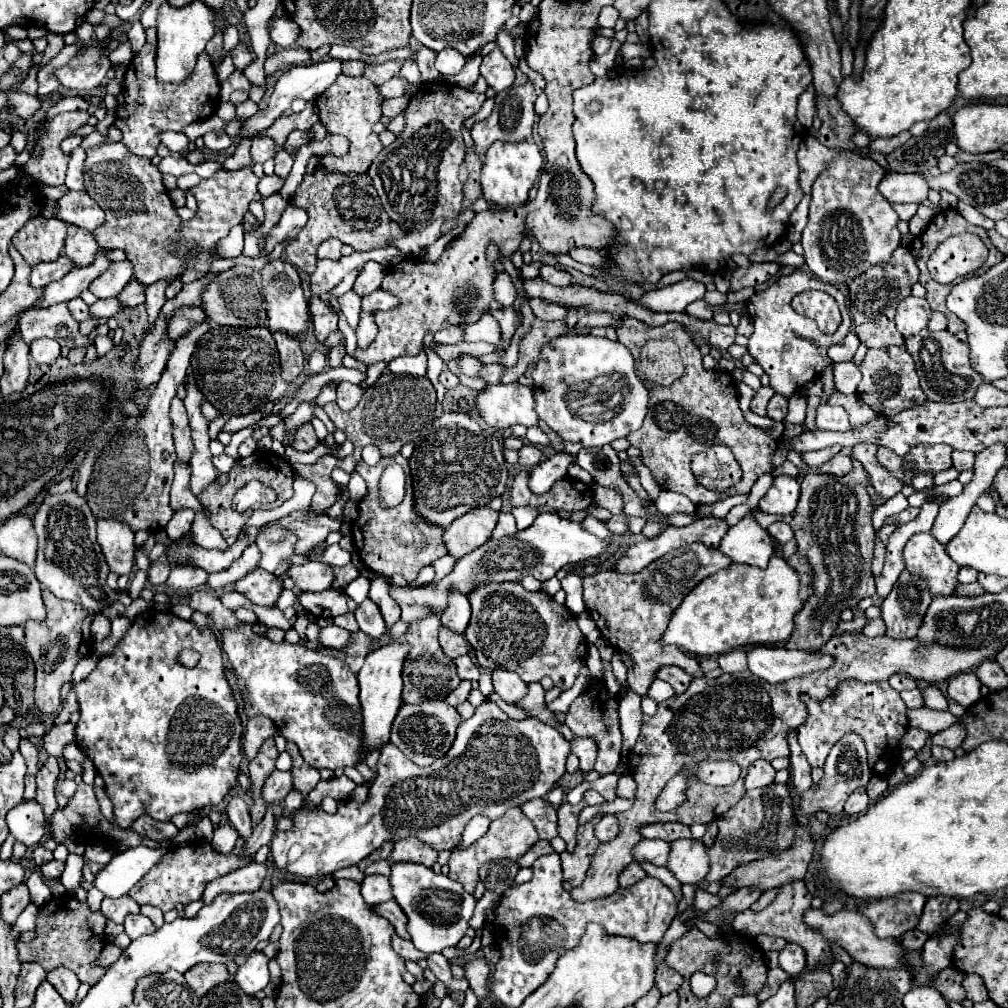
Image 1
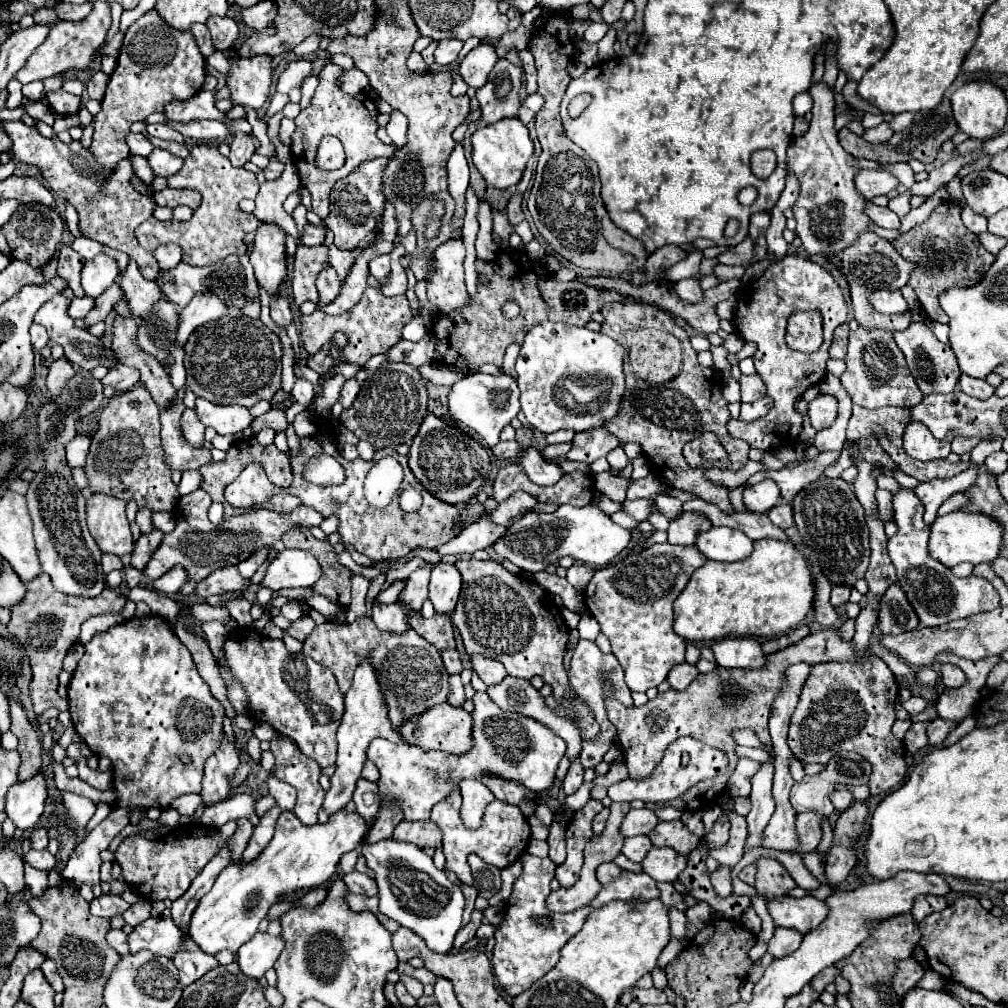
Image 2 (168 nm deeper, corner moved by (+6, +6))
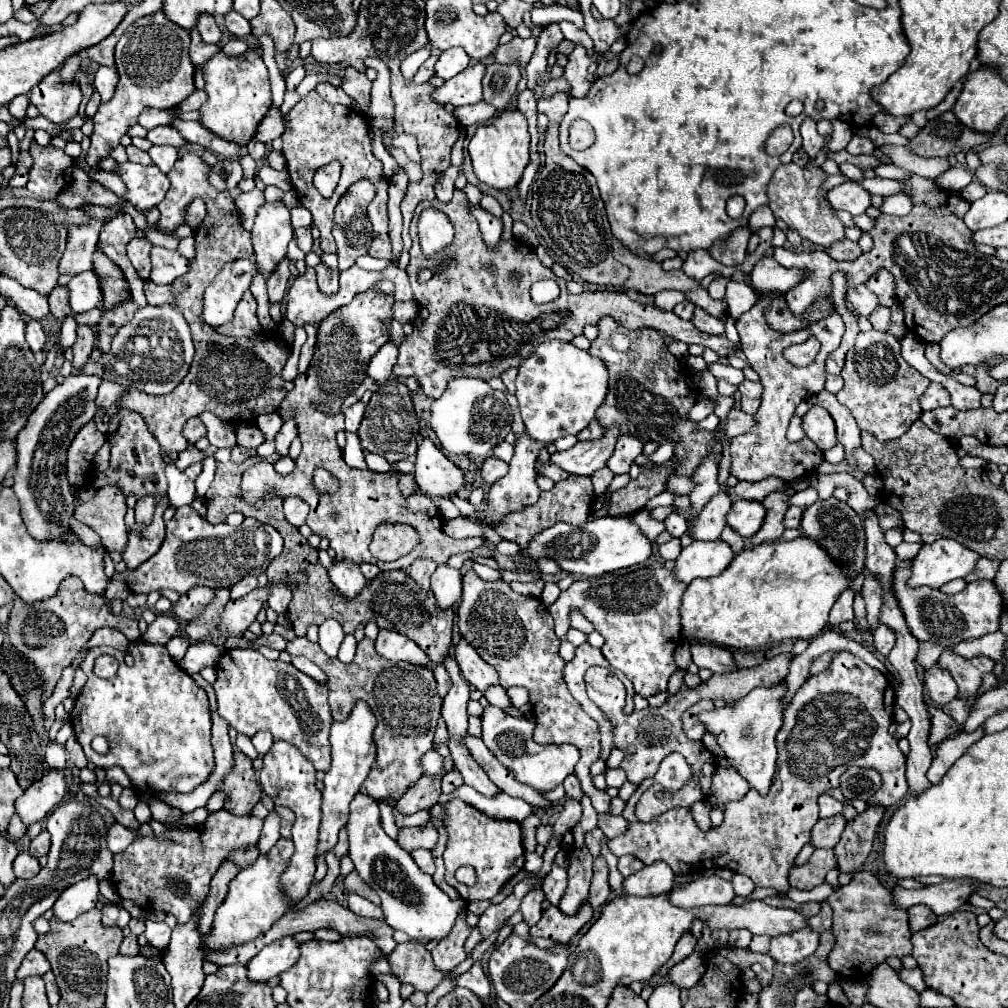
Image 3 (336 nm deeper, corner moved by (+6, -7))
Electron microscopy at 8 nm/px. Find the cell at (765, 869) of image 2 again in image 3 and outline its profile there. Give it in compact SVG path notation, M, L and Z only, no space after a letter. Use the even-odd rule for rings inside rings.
M837 653L831 665L823 673L807 679L803 687L795 693L795 697L791 697L791 703L787 703L785 707L785 721L777 735L777 771L767 795L759 795L759 791L751 789L741 799L741 803L729 803L725 807L725 819L719 827L713 827L705 833L705 831L699 831L689 809L681 809L681 807L671 809L651 819L649 823L641 823L635 817L635 805L641 793L647 787L651 787L651 779L647 779L637 787L637 791L627 801L623 817L627 819L629 827L625 835L619 835L609 841L611 853L617 857L635 855L645 865L651 865L655 861L665 861L675 873L695 873L699 869L709 869L711 865L729 867L735 873L743 873L751 877L755 887L775 887L777 891L785 893L789 887L787 883L789 867L793 859L797 857L799 849L809 841L811 827L819 819L817 797L829 789L839 787L839 775L847 767L851 765L873 767L881 773L883 785L868 801L869 805L881 803L883 807L889 807L907 795L905 755L899 751L897 739L891 737L889 733L889 725L893 723L893 703L895 703L895 691L891 689L883 673L871 669L867 663L863 663L851 653Z

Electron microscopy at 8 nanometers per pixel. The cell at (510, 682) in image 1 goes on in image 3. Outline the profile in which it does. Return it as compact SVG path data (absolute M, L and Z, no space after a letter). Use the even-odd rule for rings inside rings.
M461 637L459 643L453 649L455 649L455 661L457 661L457 665L459 665L467 683L477 687L481 693L489 685L499 683L497 671L477 655L477 651L471 647L471 643L467 643L467 639Z

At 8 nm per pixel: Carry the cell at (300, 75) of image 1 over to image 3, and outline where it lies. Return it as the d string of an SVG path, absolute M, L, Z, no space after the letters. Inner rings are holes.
M155 127L145 135L145 139L151 141L153 145L171 145L171 147L181 147L185 143L185 139L173 127Z

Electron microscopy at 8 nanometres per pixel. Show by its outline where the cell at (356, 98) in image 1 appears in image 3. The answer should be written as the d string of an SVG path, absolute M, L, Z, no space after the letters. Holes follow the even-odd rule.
M311 91L287 113L285 121L287 121L287 131L281 135L283 155L287 159L287 169L289 169L289 175L291 175L293 189L297 191L299 203L311 211L313 227L317 227L321 231L321 237L319 237L321 251L323 253L335 253L337 251L335 239L331 235L335 205L339 203L341 195L349 189L349 185L353 185L355 181L365 177L375 185L375 199L373 199L371 205L377 203L375 209L371 207L371 211L367 211L367 217L373 223L373 245L369 249L369 255L377 257L377 259L387 259L391 263L397 263L397 257L391 251L391 241L389 241L389 233L387 233L387 181L383 179L381 161L377 161L371 153L371 143L369 143L369 137L367 137L367 127L369 127L367 117L353 111L351 107L331 105L325 99L321 99L315 91ZM333 159L341 161L343 173L341 173L341 181L339 181L333 197L323 199L319 195L319 191L313 187L313 175L319 167L329 165ZM379 203L383 203L381 205L383 211L381 209L377 211Z

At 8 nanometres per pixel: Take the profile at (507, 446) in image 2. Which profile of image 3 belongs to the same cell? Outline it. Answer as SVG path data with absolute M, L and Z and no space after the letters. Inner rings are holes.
M487 457L481 465L481 479L485 485L493 485L503 475L507 475L507 471L509 471L509 467L505 461L501 461L497 457Z

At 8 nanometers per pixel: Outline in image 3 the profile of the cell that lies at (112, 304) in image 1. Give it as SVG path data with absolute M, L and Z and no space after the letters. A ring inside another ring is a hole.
M65 319L63 327L61 327L61 333L55 339L55 345L65 351L75 343L75 339L77 339L77 323L75 323L75 319Z

